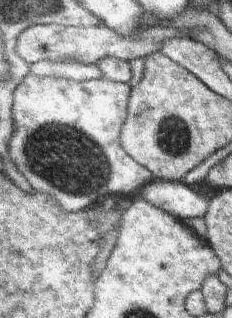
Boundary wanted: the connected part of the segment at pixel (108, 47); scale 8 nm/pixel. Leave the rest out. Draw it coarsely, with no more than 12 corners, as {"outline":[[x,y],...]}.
{"outline":[[30,25],[16,36],[29,65],[97,64],[162,52],[186,29],[146,27],[132,37],[106,25]]}

